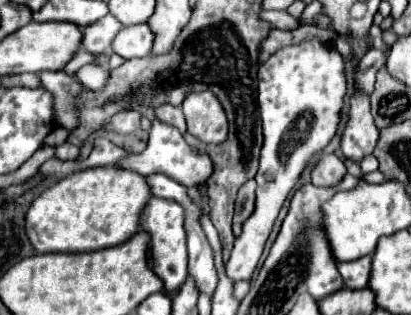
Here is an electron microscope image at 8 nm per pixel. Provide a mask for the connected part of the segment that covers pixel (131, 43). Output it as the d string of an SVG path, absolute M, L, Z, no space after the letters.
M146 23L124 27L112 41L112 53L120 55L122 59L136 59L136 57L148 57L150 45L154 41L154 33L150 33L150 27Z

